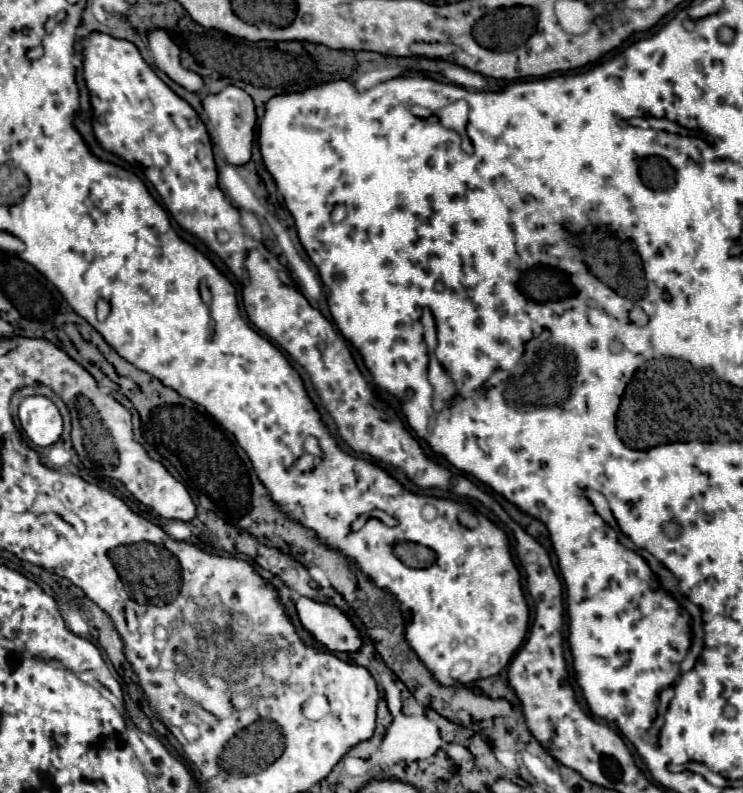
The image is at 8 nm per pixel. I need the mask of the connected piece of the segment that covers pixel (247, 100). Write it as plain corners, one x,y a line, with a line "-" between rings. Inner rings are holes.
229,85
221,93
205,97
203,99
203,107
205,107
205,113
209,115
211,125
215,127
217,145
223,151
225,159
229,163
233,163
233,165
249,163
251,151
253,151
253,141
255,141
255,129
257,127
257,113
250,95
243,89
239,89
239,87

